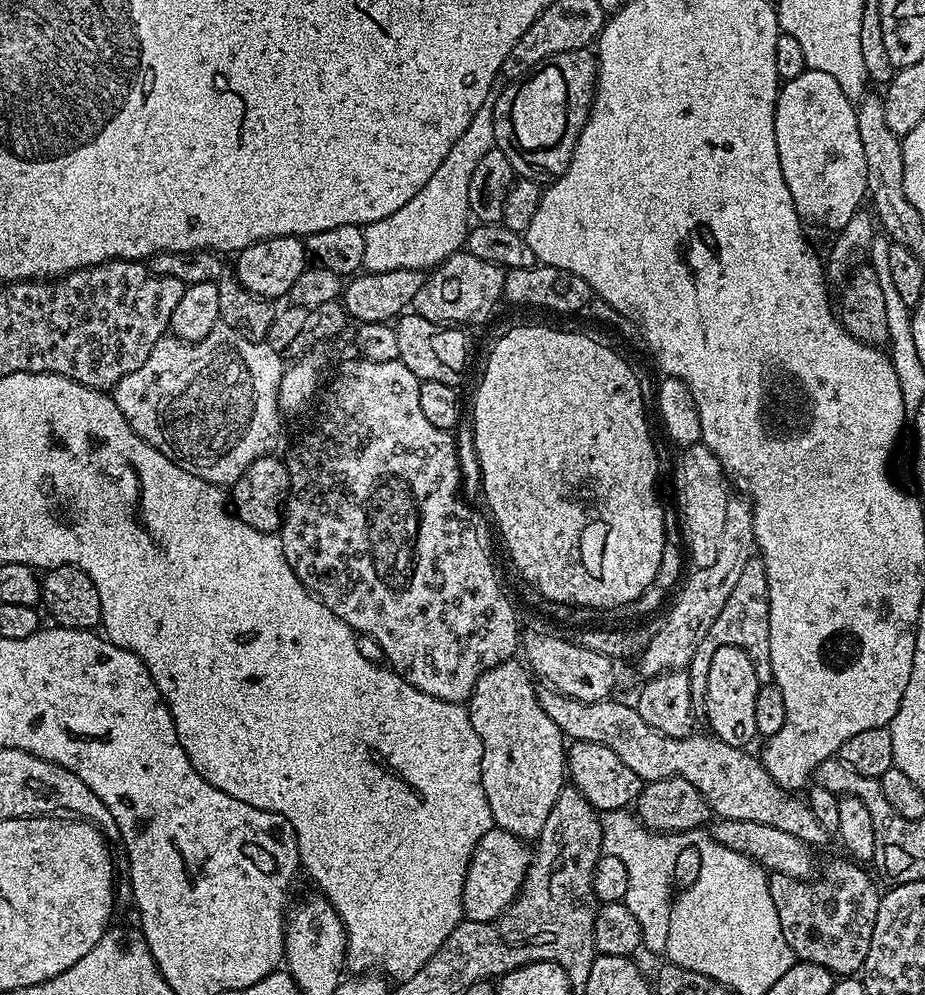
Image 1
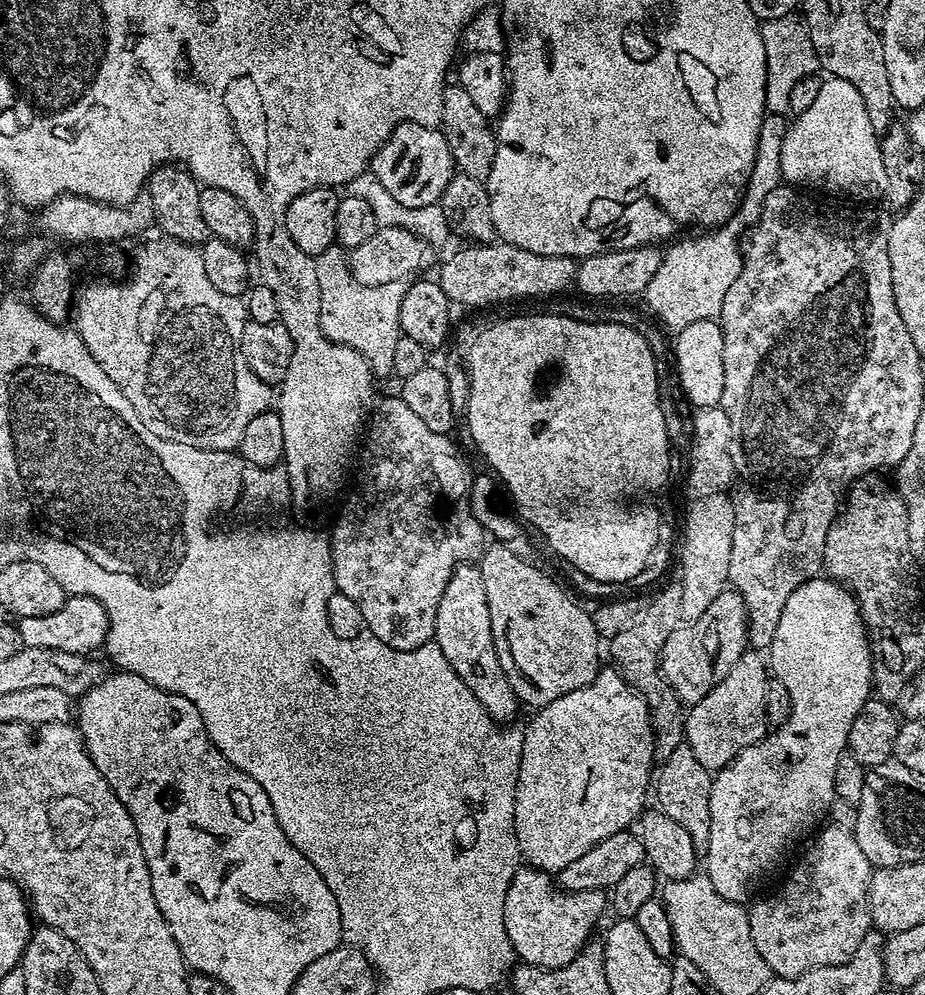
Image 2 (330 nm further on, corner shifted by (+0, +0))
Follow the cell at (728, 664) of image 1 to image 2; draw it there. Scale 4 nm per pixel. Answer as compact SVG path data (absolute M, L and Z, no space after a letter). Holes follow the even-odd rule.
M752 655L756 656L740 656L726 678L722 678L722 682L718 682L714 690L702 698L702 702L687 709L684 739L690 750L694 750L694 758L710 770L725 768L737 754L746 750L746 746L758 743L769 731L770 725L764 716L764 698L770 672L765 657L764 660L760 657L763 655Z

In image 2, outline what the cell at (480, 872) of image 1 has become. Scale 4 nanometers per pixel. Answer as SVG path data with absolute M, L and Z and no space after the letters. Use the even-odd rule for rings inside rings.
M531 866L517 867L504 899L504 925L512 943L513 953L517 957L520 956L519 959L523 963L534 964L538 968L564 968L570 961L576 959L581 949L589 943L588 931L592 928L592 919L595 918L596 912L606 908L605 897L603 900L600 896L603 895L596 892L561 890L549 873Z

